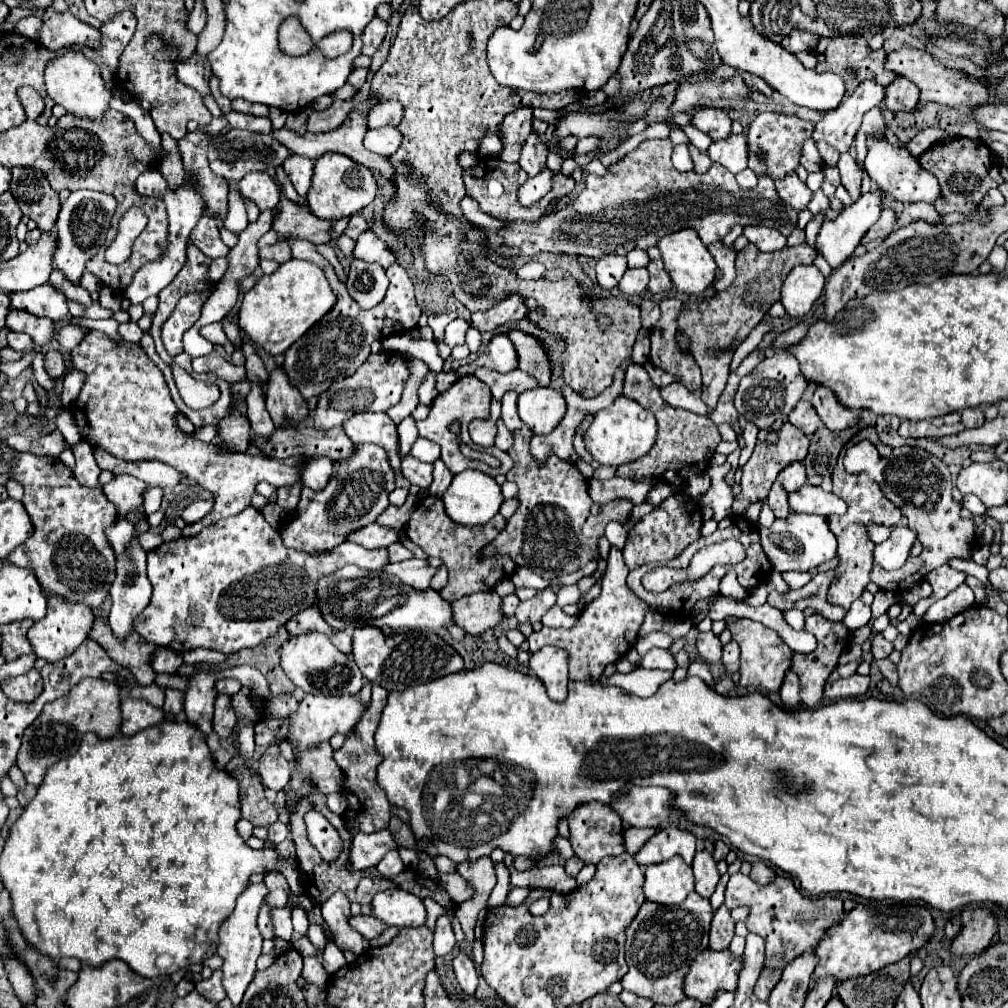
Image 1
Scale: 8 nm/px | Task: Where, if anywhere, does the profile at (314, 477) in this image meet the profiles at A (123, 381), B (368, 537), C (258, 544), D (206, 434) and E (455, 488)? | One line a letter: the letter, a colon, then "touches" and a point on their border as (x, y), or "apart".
A: touches (300, 474)
B: apart
C: apart
D: apart
E: apart

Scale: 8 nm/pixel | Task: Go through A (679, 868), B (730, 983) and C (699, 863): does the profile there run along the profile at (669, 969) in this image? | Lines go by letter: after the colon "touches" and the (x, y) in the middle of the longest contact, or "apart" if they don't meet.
A: touches (670, 904)
B: touches (689, 969)
C: touches (701, 896)

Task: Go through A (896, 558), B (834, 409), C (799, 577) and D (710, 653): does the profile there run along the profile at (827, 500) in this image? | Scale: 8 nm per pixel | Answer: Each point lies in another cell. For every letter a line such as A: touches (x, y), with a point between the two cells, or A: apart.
A: apart
B: apart
C: apart
D: apart

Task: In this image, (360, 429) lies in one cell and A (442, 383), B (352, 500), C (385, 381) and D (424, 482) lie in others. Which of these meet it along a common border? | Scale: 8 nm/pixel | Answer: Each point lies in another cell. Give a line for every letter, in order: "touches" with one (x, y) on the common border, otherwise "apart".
A: apart
B: touches (386, 455)
C: touches (362, 412)
D: touches (403, 474)

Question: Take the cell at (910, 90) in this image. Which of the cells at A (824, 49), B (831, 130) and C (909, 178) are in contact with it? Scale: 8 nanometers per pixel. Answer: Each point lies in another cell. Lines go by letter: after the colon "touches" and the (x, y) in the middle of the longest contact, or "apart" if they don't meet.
A: touches (891, 82)
B: touches (883, 97)
C: apart

